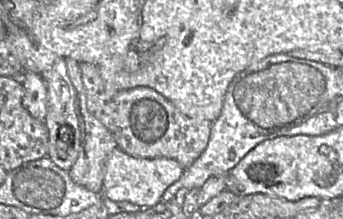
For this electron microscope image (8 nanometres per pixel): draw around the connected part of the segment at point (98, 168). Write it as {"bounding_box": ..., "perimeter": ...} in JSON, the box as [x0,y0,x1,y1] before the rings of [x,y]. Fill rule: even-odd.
{"bounding_box":[65,59,117,193],"perimeter":[[[65,59],[67,74],[75,91],[76,113],[81,131],[81,146],[78,157],[69,174],[72,180],[94,193],[103,193],[105,163],[109,154],[117,148],[117,142],[112,133],[88,110],[85,87],[77,61]]]}

